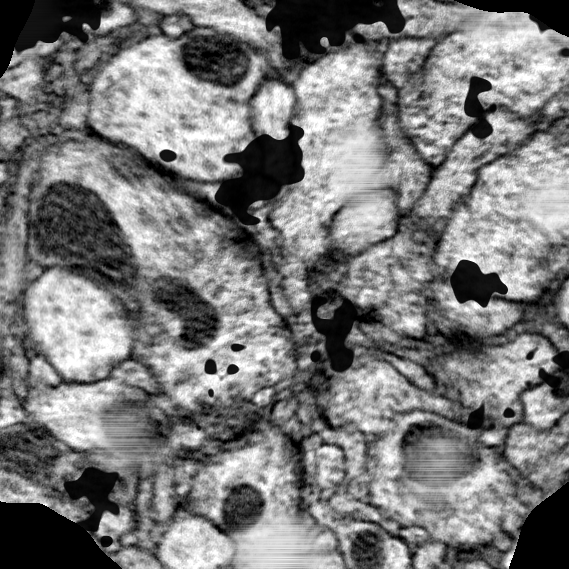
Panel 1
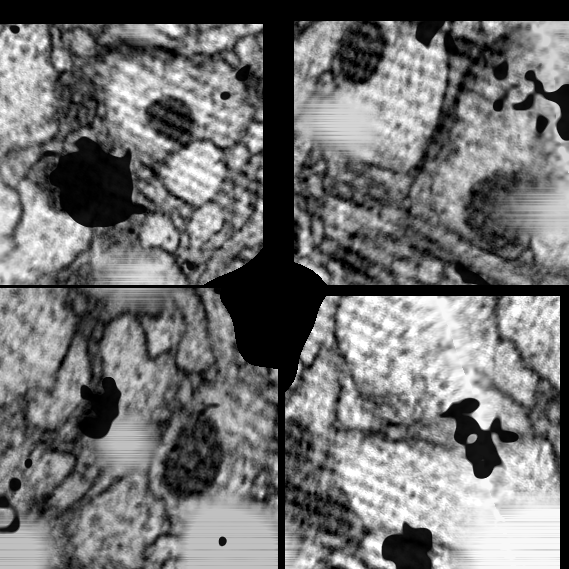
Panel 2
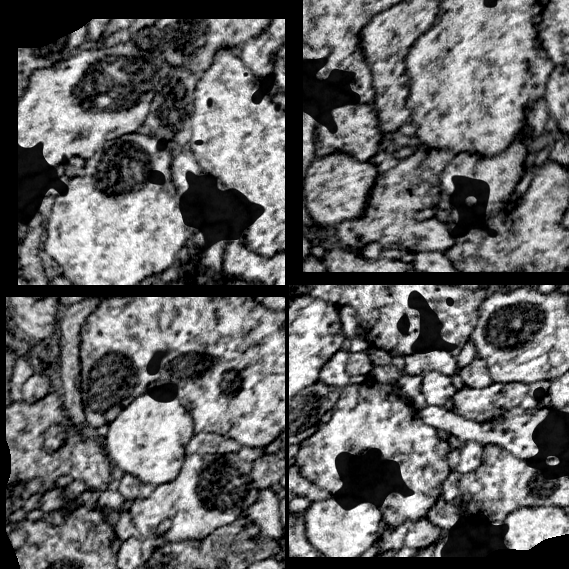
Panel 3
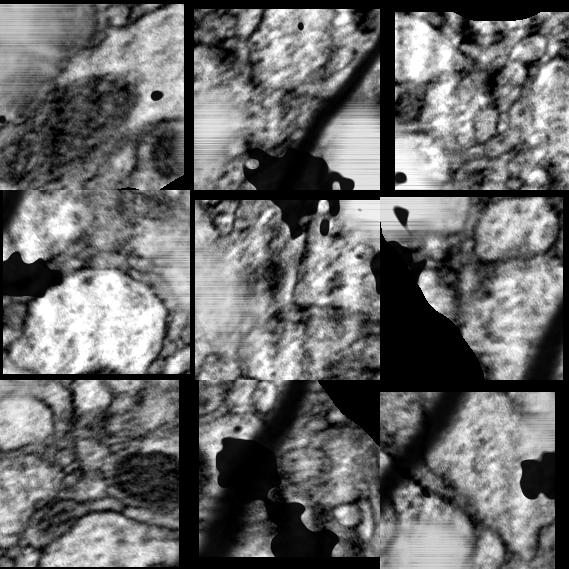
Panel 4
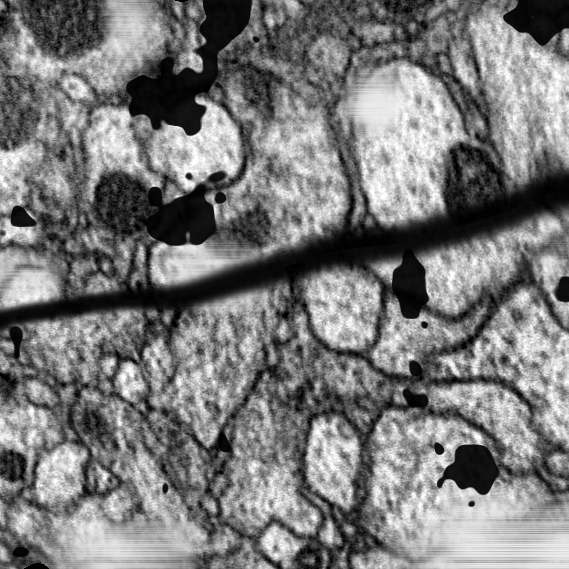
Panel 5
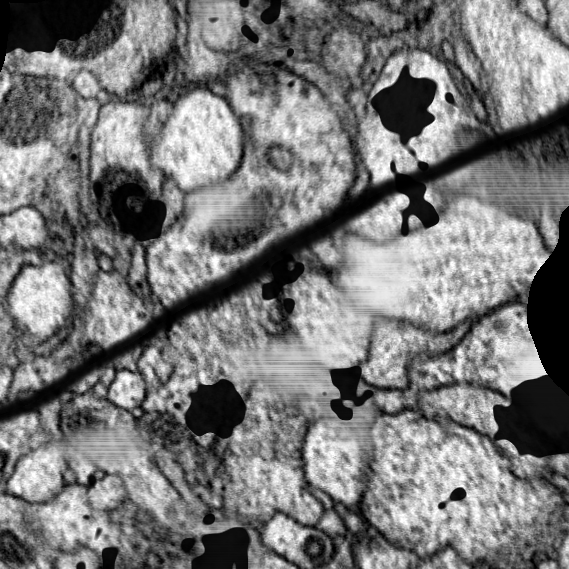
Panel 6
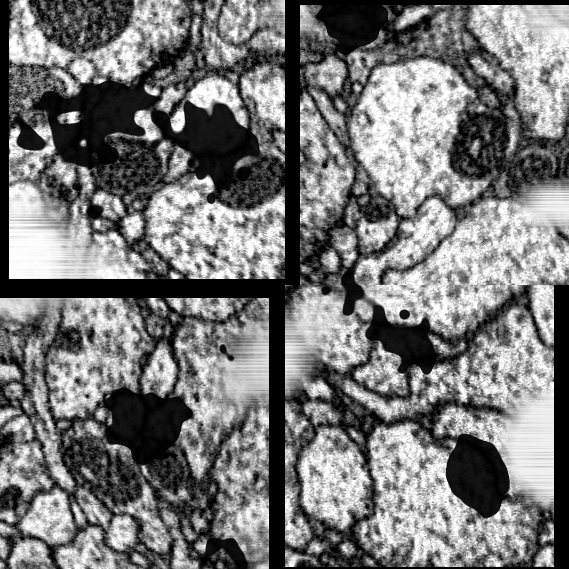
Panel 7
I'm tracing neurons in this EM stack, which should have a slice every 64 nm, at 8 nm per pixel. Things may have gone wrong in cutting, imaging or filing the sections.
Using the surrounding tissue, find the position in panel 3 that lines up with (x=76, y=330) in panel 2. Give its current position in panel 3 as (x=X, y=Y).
(x=524, y=139)

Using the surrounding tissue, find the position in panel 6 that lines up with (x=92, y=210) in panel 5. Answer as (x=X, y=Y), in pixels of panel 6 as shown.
(x=92, y=208)

